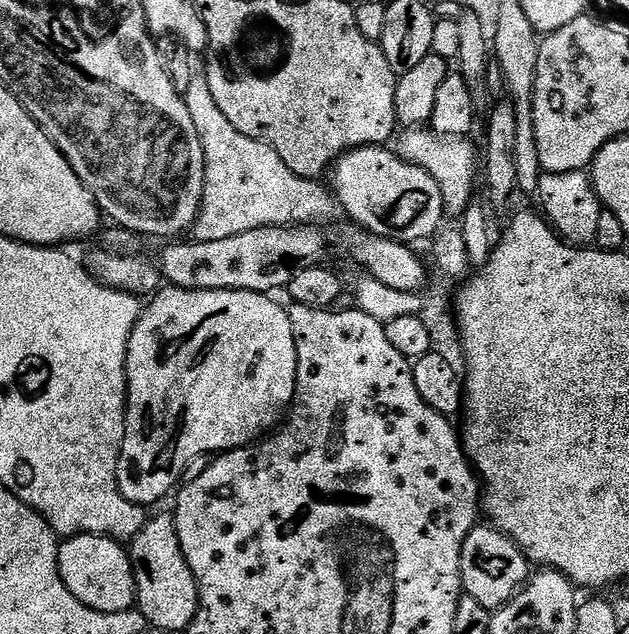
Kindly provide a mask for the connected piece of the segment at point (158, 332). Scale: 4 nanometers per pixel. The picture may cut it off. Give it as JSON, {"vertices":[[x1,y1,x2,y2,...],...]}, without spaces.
{"vertices":[[164,286,143,305,138,322,128,339,128,402,124,405,124,441,120,447,120,461,116,471,120,492,130,502,141,506,158,503,168,491,171,493,181,483,180,475,182,470,186,470,186,462,199,455,223,454,236,448,246,448,249,444,259,441,269,430,275,429,278,421,287,413,296,393,298,350,292,323,288,317,288,308,272,299,276,298,262,292,246,290,190,290]]}

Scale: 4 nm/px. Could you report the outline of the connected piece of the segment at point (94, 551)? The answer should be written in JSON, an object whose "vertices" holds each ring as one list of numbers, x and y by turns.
{"vertices":[[82,534,69,536,61,543,60,553,56,556,60,567,60,577,65,586,90,610,98,610,102,614,118,614,133,611,136,604,136,579,132,573,132,557,129,549,121,541,113,540,111,536,95,536]]}

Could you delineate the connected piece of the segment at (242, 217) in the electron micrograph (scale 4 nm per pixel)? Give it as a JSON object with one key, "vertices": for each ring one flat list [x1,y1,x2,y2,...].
{"vertices":[[193,75,190,86,182,93,186,102,186,110,190,110,190,119,194,122,194,130,198,130,198,138,202,142,204,151,204,189,202,190,202,202,200,213,190,229,192,240,202,242,218,242,222,238,234,238,234,234,246,234,246,230,258,230,259,228,291,228,297,224,319,225,334,208,334,196,327,187,320,185,319,179,311,180,294,174,274,154,266,142,258,142,254,138,246,138,234,126,230,126,230,118,218,110,218,102,214,102,214,94,210,94,210,82,207,75]]}

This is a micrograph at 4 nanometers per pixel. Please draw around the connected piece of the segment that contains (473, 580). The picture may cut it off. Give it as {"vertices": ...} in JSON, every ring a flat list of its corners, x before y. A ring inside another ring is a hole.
{"vertices":[[481,523,473,528,462,546,460,586,463,595,474,598,481,606,498,609,509,604,516,593,528,583,528,568,530,569,530,562,524,556,524,551,508,535,493,528,491,523]]}

